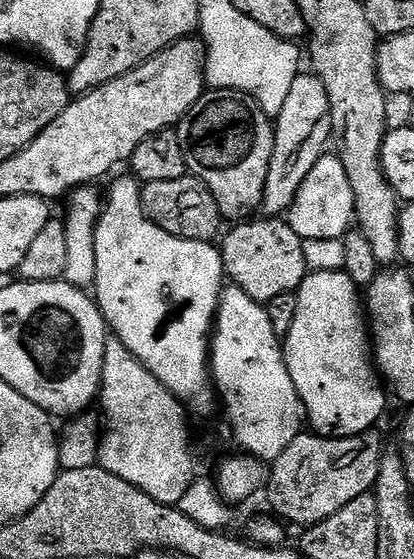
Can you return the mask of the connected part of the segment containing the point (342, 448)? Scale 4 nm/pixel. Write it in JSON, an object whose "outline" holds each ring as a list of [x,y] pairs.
{"outline":[[[372,429],[344,439],[328,439],[326,435],[314,433],[299,434],[289,449],[285,449],[285,453],[270,464],[265,479],[265,492],[272,507],[270,510],[280,520],[306,529],[345,509],[353,497],[368,494],[377,481],[385,454],[383,439],[377,432]]]}

